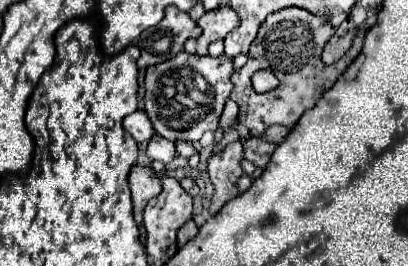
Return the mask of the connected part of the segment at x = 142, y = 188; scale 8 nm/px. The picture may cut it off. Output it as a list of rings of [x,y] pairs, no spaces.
[[[134,166],[128,180],[130,180],[130,190],[132,190],[134,218],[136,218],[136,224],[142,224],[144,206],[148,204],[150,198],[160,194],[162,184],[152,168],[142,168],[142,166]]]

